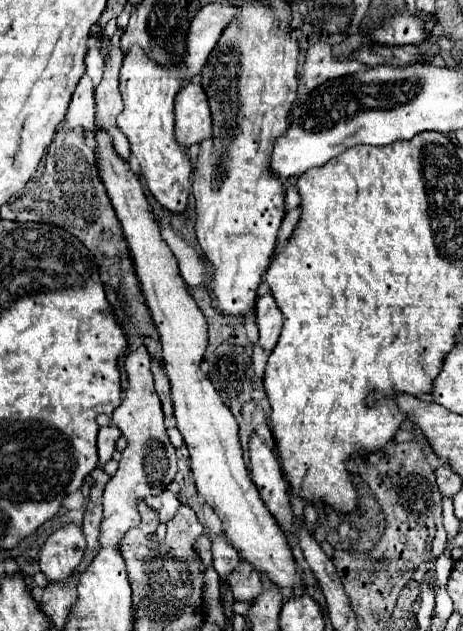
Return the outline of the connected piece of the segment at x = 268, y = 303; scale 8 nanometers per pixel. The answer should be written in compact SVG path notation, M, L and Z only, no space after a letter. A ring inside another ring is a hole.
M268 292L258 298L256 302L256 324L260 330L258 344L264 350L272 350L280 338L280 328L282 328L284 316L282 310L278 308L274 296Z

